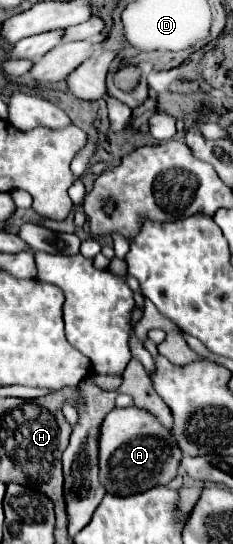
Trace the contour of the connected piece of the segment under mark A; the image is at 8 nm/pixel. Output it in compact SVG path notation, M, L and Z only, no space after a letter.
M136 406L114 408L102 424L100 438L100 478L110 494L136 494L160 484L168 484L178 470L182 450L172 434L156 416Z

